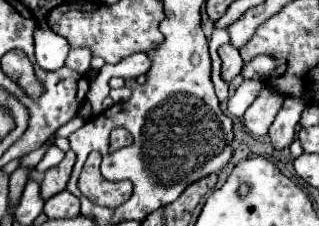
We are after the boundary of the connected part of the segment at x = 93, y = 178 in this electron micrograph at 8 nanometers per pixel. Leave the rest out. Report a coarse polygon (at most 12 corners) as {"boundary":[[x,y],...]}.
{"boundary":[[89,154],[78,189],[93,203],[116,208],[130,198],[130,181],[110,182]]}

